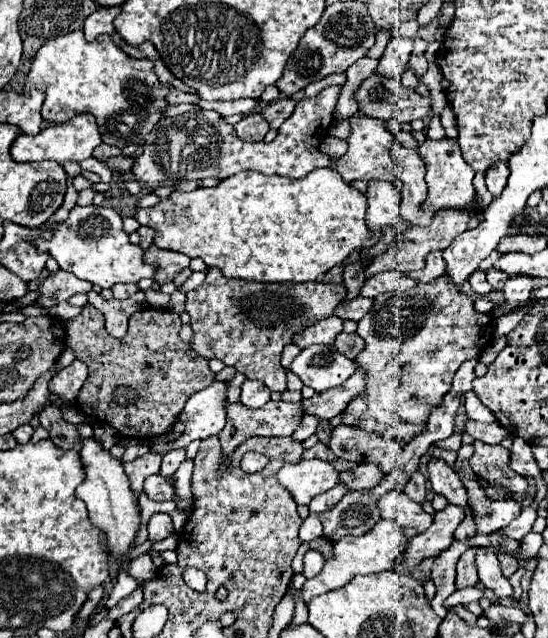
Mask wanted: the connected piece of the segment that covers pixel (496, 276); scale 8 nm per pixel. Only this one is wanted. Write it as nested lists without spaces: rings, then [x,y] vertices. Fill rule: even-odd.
[[[495,268],[485,270],[485,274],[487,274],[487,282],[489,282],[495,290],[501,290],[501,288],[503,288],[503,282],[509,278],[507,274],[503,274],[501,270],[495,270]]]

